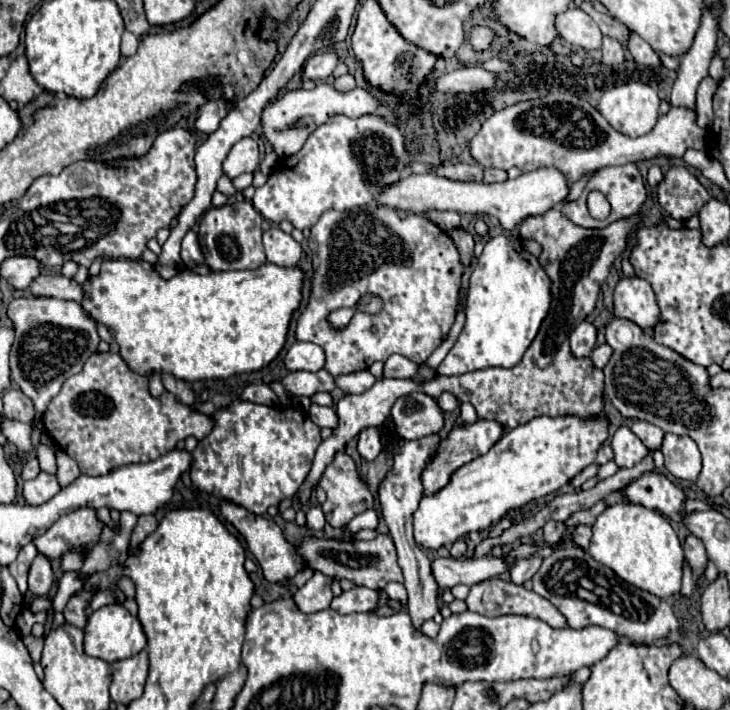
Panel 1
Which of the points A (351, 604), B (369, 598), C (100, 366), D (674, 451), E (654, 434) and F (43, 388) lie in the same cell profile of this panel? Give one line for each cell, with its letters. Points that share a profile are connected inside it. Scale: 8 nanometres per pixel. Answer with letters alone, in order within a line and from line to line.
A B
C
D
E
F

